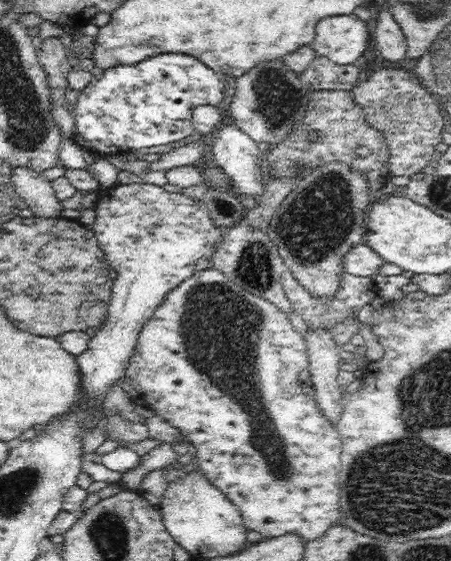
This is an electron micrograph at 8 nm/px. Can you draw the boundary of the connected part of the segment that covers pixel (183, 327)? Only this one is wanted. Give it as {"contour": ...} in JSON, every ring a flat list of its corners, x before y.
{"contour":[[209,267,201,271,195,271,195,273,189,279,185,279,185,282,182,282,177,288,172,289,172,291,165,297,163,303,161,303,161,306,157,307,155,314,149,319,149,321,147,321,147,323,145,323,145,326,142,328,142,331,138,337,138,342,133,351,132,358,129,361,127,370,125,370,122,388,129,393,130,398,136,405,145,405,151,410,155,411,157,415,163,417,164,421,167,421,170,425,173,425,173,427,177,427,177,429,179,429,179,432,181,433,185,443,191,443,197,448,199,455,199,469,203,472,203,474,205,474,205,477,207,477,207,479,213,483,213,485,219,487,221,492,225,493,225,496,227,496,229,500,233,501,233,503,239,507,241,516,243,516,243,523,245,524,245,527,247,527,248,531,258,531,261,533,261,535,267,538,279,537,291,532,295,535,298,535,298,537,306,543,325,535,325,532,335,523,335,521,340,519,340,475,338,473,340,472,341,467,341,440,338,430,336,429,336,426,333,426,331,422,323,418,323,415,321,415,319,408,314,402,314,398,311,395,307,395,303,391,305,383,299,380,299,373,301,373,303,370,307,370,307,367,309,367,309,358,307,358,307,343,304,335,298,333,294,329,294,326,291,324,288,315,286,315,286,313,282,313,279,310,279,307,275,306,271,301,262,299,260,296,246,291,245,288,240,287,237,283,231,281,231,279,229,279,221,270]]}

